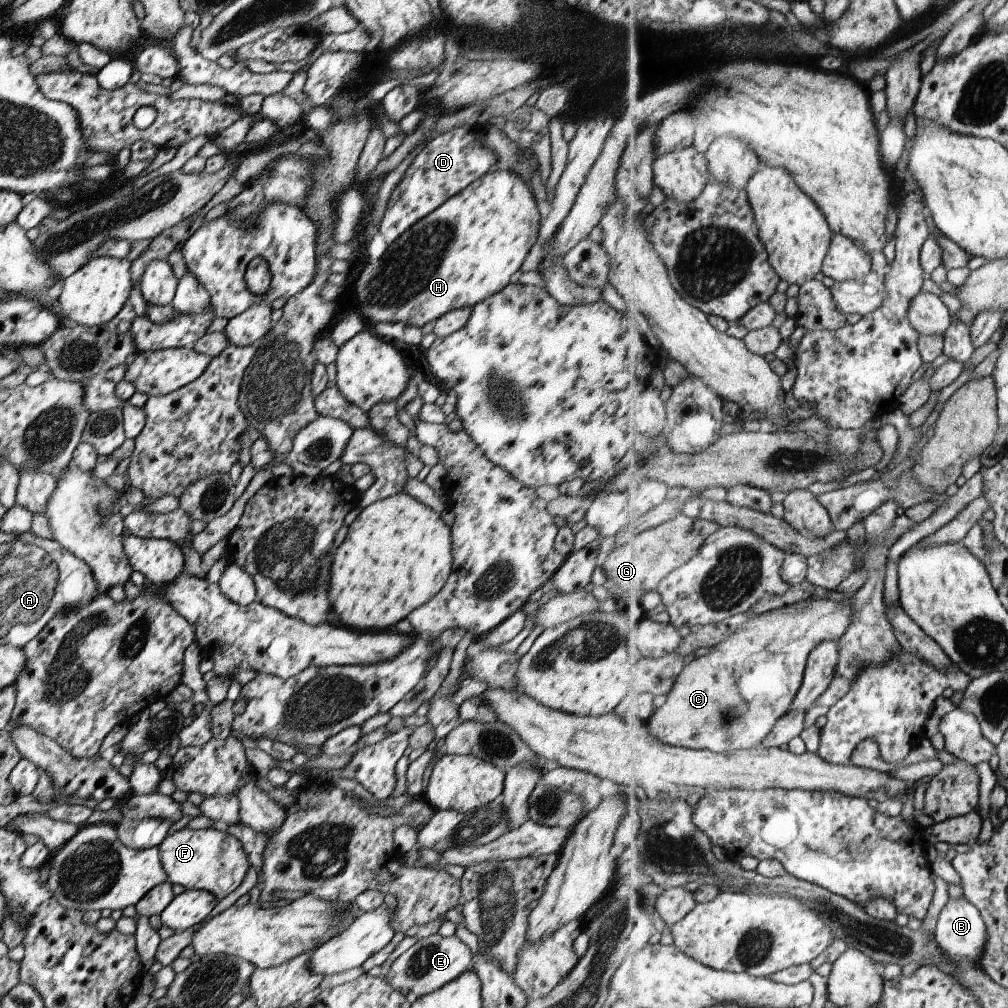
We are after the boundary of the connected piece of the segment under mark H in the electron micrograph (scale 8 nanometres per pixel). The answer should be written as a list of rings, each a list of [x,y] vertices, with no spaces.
[[[496,170],[481,175],[414,222],[385,248],[379,260],[366,262],[349,286],[354,292],[355,310],[369,322],[401,322],[421,328],[450,310],[471,308],[499,292],[519,272],[524,256],[536,241],[539,217],[530,187],[514,172]]]

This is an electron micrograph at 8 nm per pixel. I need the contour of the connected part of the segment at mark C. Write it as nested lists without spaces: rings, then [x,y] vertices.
[[[810,596],[755,615],[747,624],[710,649],[708,654],[693,658],[685,665],[665,706],[658,703],[654,715],[648,720],[648,736],[674,747],[707,749],[721,754],[761,747],[779,720],[789,714],[790,706],[801,688],[811,652],[822,642],[839,641],[851,626],[853,612],[850,598],[848,602],[838,603],[827,598],[811,601]]]

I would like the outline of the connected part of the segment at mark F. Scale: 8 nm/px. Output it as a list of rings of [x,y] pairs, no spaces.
[[[183,828],[165,837],[157,848],[169,883],[179,884],[185,890],[197,889],[211,893],[217,901],[241,884],[250,867],[241,843],[226,831],[211,828],[191,831]]]

